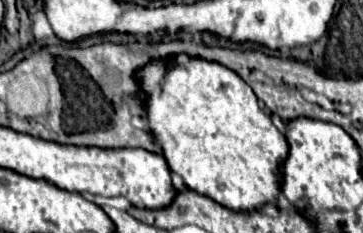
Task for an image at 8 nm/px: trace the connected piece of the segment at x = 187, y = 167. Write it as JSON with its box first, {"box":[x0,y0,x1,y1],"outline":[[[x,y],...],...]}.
{"box":[139,54,289,212],"outline":[[[179,54],[177,60],[171,62],[149,62],[139,72],[139,80],[147,94],[147,120],[151,132],[157,134],[155,142],[163,148],[169,168],[177,172],[193,192],[233,212],[255,212],[267,204],[277,206],[281,194],[281,164],[285,156],[289,156],[289,144],[275,128],[271,116],[259,108],[247,82],[221,64],[185,54]]]}

